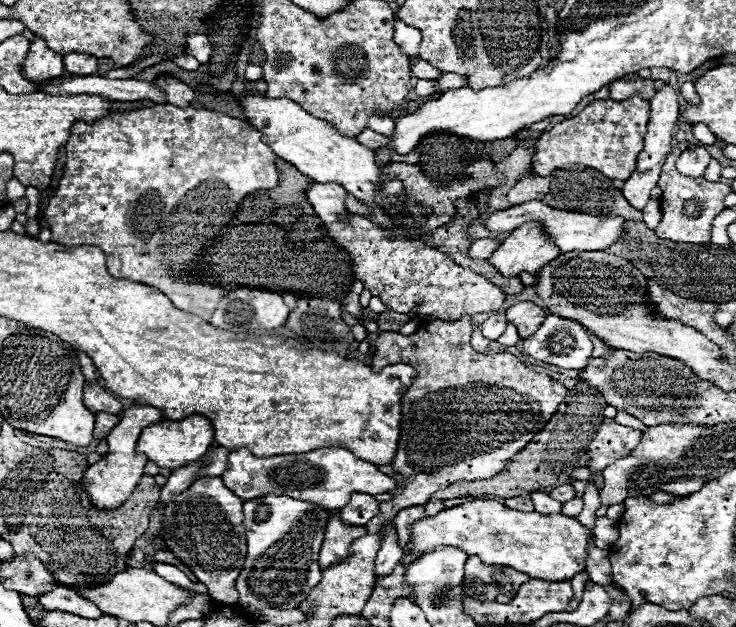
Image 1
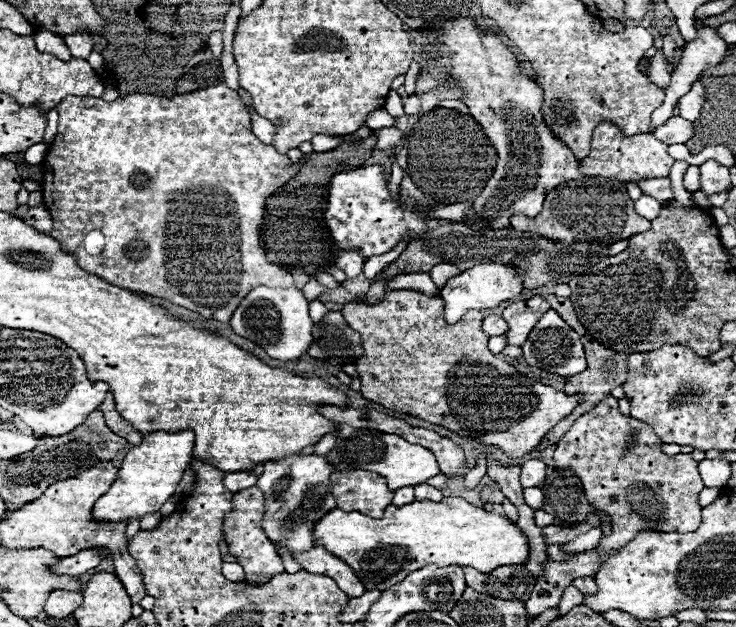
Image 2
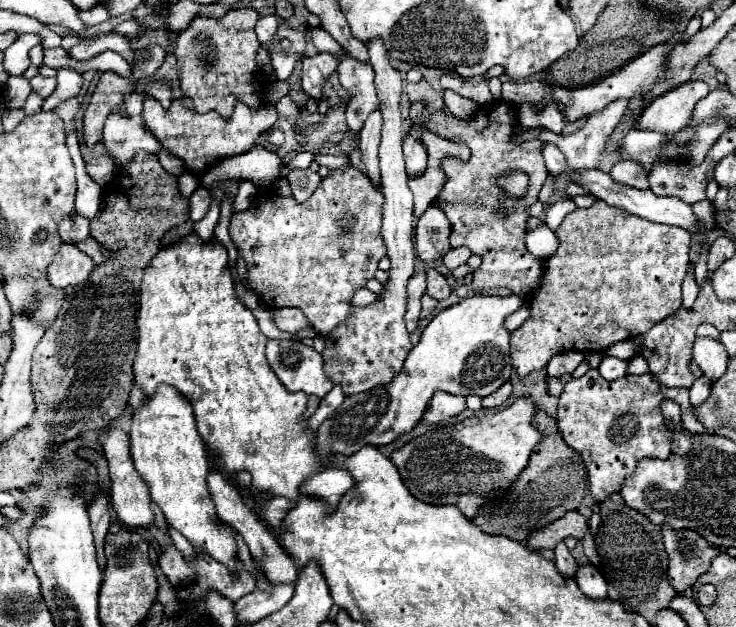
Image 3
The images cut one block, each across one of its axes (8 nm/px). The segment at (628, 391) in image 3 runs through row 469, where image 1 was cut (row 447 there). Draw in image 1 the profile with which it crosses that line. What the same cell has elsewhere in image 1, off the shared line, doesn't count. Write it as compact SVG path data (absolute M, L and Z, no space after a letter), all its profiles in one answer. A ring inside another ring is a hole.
M606 418L602 422L600 430L596 432L594 440L586 448L588 470L594 474L602 472L616 458L628 456L628 452L632 452L632 448L636 448L640 438L642 438L640 430L620 426L618 422Z

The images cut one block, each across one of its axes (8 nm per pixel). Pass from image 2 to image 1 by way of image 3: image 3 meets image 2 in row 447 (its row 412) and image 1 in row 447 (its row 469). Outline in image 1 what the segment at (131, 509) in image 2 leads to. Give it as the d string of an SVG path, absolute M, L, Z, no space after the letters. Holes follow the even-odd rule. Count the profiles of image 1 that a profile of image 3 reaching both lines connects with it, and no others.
M192 414L184 420L158 422L144 428L136 444L136 452L146 454L146 458L160 468L178 470L182 466L200 460L206 454L206 450L212 446L212 442L214 442L214 428L210 420L200 414Z

